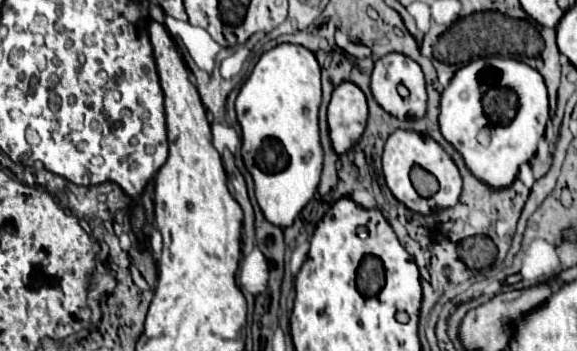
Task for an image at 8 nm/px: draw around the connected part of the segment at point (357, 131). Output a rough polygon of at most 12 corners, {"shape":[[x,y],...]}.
{"shape":[[351,82],[333,90],[327,116],[333,150],[349,152],[367,124]]}

